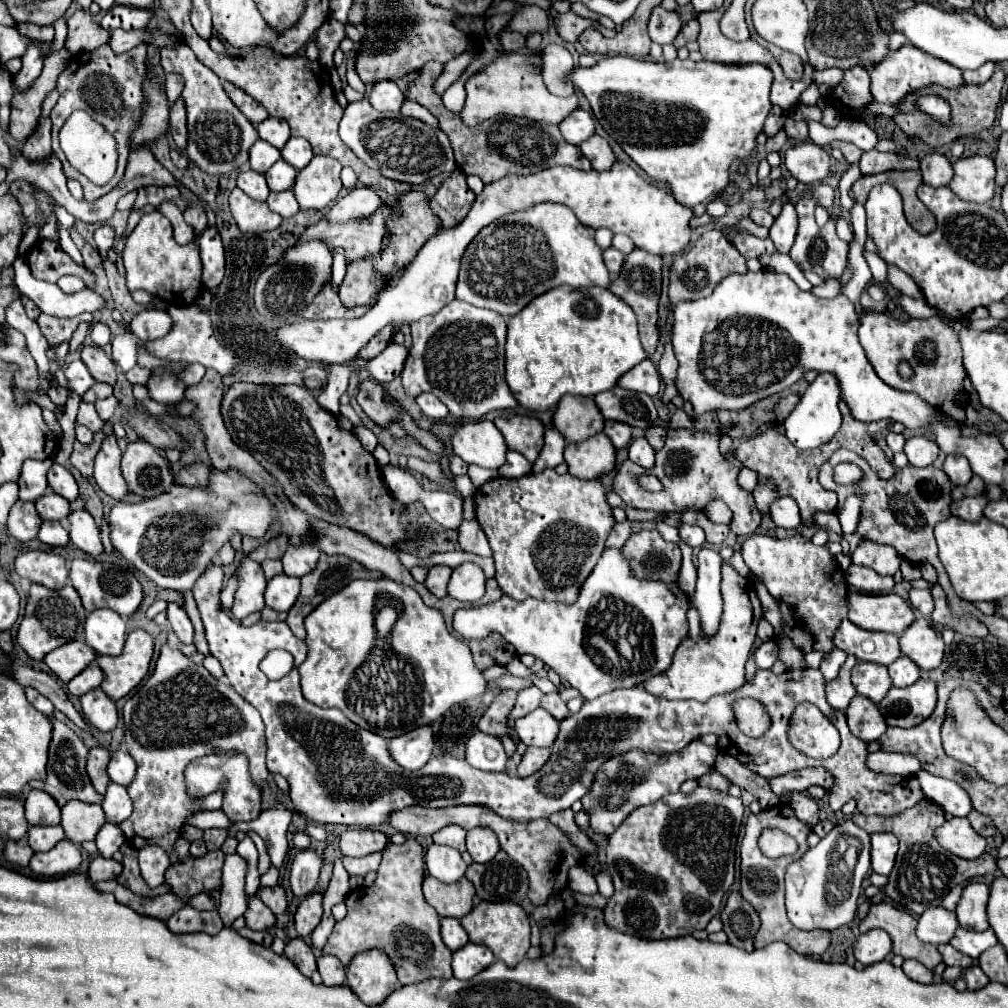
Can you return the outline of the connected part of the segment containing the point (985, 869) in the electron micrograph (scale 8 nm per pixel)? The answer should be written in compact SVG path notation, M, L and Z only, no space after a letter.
M923 801L907 811L903 811L901 815L893 815L891 823L885 817L879 815L861 815L855 813L851 817L851 821L855 821L855 825L859 825L861 829L865 829L867 833L879 833L879 831L891 831L899 837L901 841L901 859L899 865L895 865L895 873L889 875L889 883L885 887L887 897L901 905L903 909L907 909L909 913L921 915L925 909L929 907L937 907L941 905L943 897L955 887L961 885L973 877L981 877L987 873L995 873L997 867L997 859L989 853L983 853L981 857L967 861L961 859L953 853L945 853L945 849L937 843L937 839L933 837L933 831L943 825L945 817L943 817L943 809L931 801Z

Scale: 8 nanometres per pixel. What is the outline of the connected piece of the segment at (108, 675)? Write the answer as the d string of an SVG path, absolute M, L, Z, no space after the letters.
M137 629L127 635L125 649L119 657L99 655L97 663L105 673L101 689L113 699L125 697L133 687L137 687L149 671L153 657L153 639L147 631Z

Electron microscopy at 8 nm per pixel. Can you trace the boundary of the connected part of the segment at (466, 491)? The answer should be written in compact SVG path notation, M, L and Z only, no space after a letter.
M467 474L463 476L454 476L453 481L457 484L456 490L460 491L459 493L461 493L464 499L473 496L477 490Z

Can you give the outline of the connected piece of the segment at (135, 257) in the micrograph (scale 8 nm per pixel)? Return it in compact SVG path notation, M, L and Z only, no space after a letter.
M157 209L153 213L143 215L137 227L131 231L131 235L125 239L123 261L125 261L129 291L143 289L167 303L193 305L195 297L199 297L203 289L203 285L199 285L201 259L199 259L197 243L193 241L185 247L179 245L173 239L173 229L169 219L161 215Z

